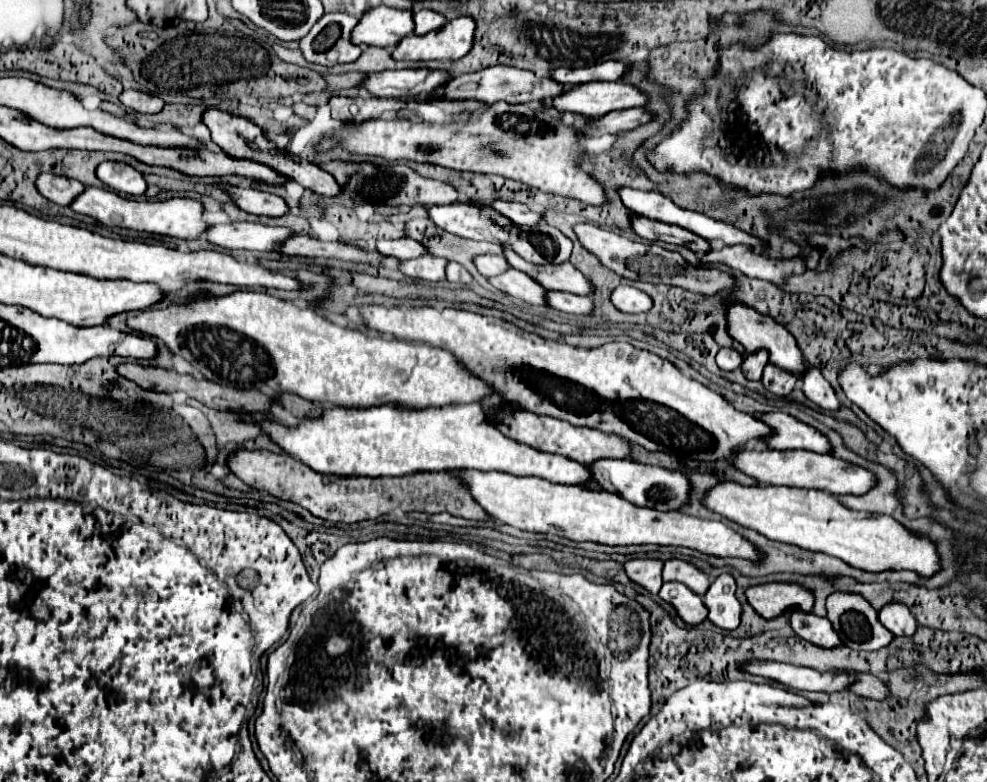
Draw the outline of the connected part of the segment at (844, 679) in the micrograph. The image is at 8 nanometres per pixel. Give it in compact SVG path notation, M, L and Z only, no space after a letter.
M752 661L744 667L748 673L762 675L774 681L780 681L792 689L802 689L802 691L842 691L848 689L852 683L850 675L832 675L830 671L818 673L810 667L794 667L786 663L774 663L774 661Z

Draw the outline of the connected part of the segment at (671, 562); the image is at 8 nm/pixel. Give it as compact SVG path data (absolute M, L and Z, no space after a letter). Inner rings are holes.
M668 559L664 563L664 581L680 581L696 595L704 595L710 587L708 575L684 559Z

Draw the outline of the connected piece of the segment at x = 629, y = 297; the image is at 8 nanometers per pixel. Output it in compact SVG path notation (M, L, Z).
M620 285L612 293L612 303L624 313L646 313L652 309L652 297L632 285Z

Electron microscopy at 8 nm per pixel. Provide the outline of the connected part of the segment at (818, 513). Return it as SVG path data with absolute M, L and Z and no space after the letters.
M722 481L704 493L702 503L728 521L754 529L772 541L822 551L864 571L912 569L924 577L938 571L938 555L932 541L916 537L888 515L852 511L826 491L784 485L746 487L734 481Z

